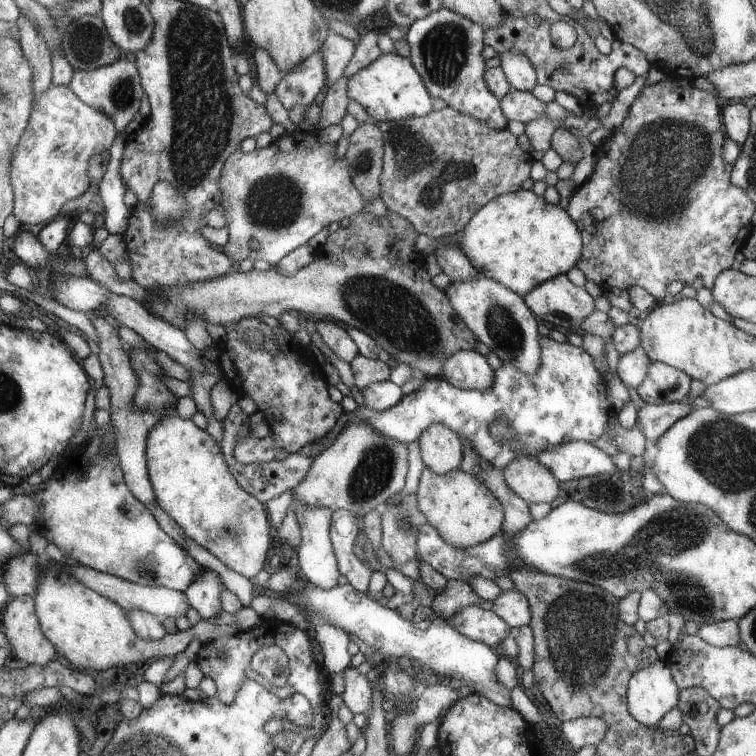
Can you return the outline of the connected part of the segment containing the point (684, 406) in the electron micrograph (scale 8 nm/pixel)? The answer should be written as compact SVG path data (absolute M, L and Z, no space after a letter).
M691 400L661 405L644 404L637 412L637 419L642 427L642 434L650 444L656 444L660 436L677 420L684 418L694 408L690 405Z

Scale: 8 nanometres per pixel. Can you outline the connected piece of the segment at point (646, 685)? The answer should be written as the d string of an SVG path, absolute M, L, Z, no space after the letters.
M664 661L640 668L630 679L627 705L632 715L646 727L657 727L678 704L677 681Z

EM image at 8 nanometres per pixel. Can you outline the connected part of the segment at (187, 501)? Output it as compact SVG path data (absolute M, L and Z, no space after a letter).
M177 414L160 419L146 438L148 474L156 502L188 538L222 560L232 572L254 578L264 568L270 548L268 516L261 501L238 484L216 441L192 419Z

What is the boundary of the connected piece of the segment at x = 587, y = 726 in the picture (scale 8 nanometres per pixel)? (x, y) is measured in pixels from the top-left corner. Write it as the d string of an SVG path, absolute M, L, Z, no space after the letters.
M581 716L563 721L560 732L575 753L584 746L598 746L606 735L608 724L596 716Z

